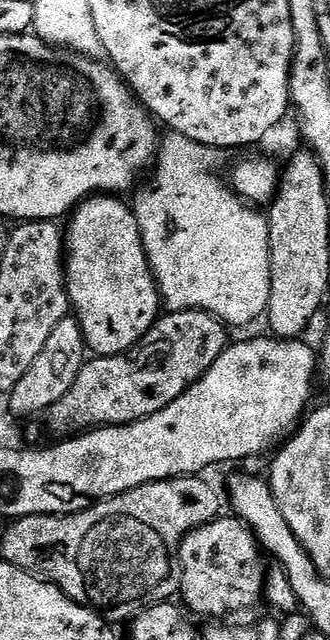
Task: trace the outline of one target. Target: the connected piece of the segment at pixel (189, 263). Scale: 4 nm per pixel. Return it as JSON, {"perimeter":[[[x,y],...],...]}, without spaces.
{"perimeter":[[[174,132],[164,133],[161,141],[157,146],[157,153],[153,159],[153,169],[150,171],[151,183],[136,196],[133,201],[133,209],[135,211],[135,219],[139,225],[139,231],[143,237],[145,244],[145,252],[147,259],[151,265],[152,272],[155,273],[155,282],[159,285],[159,297],[162,305],[168,311],[173,310],[204,310],[213,316],[217,316],[226,322],[228,327],[247,326],[250,322],[255,322],[264,317],[269,304],[269,288],[271,287],[271,253],[269,252],[269,224],[266,217],[261,213],[258,214],[258,209],[252,208],[248,203],[244,202],[234,189],[226,181],[223,182],[215,174],[210,174],[211,170],[211,154],[213,155],[212,147],[205,144],[197,144],[193,140],[189,140],[189,136],[181,136]]]}

